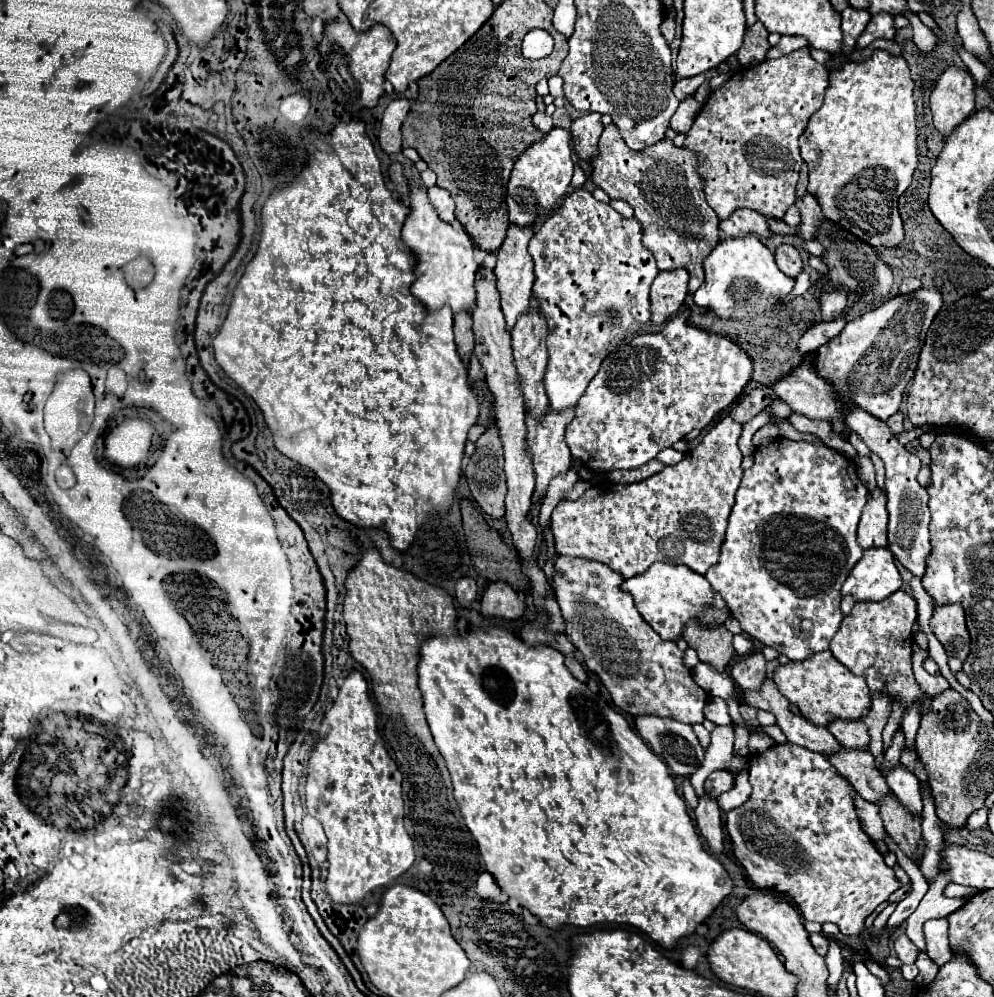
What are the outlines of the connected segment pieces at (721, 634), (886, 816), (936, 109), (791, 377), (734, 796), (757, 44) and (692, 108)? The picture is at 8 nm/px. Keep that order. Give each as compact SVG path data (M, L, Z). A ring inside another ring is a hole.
M688 622L684 640L696 650L700 662L710 664L718 672L726 672L728 664L734 660L736 652L732 648L732 632L726 628L704 630L702 626L696 626L696 622Z
M894 794L886 796L884 802L880 804L880 816L884 820L886 832L890 834L890 838L898 844L898 848L912 860L918 862L916 856L916 848L918 842L922 838L922 818L914 818L906 812L906 808L898 802L898 798Z
M950 66L940 76L938 84L930 96L930 110L934 118L934 128L946 138L968 120L976 110L976 84L972 74Z
M804 360L788 376L776 380L770 388L798 414L820 420L842 420L844 408L832 394L830 384L822 380Z
M742 772L742 774L734 776L734 788L728 790L728 792L724 792L724 794L720 794L718 806L720 806L720 810L728 812L732 808L742 806L750 798L750 794L752 794L752 786L748 782L748 774Z
M760 22L752 24L748 28L748 32L746 32L742 48L738 50L738 62L740 62L740 66L750 68L750 66L756 66L756 64L764 62L768 48L770 48L770 44L768 44L768 32L764 30L764 26Z
M688 98L684 102L680 102L674 118L670 120L670 128L676 132L676 134L686 134L690 128L692 128L692 122L696 118L696 114L700 112L700 104L694 100L694 98Z

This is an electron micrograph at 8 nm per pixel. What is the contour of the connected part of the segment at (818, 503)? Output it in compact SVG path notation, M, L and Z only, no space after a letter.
M776 438L770 444L756 448L756 452L754 452L754 464L752 464L752 468L744 470L744 478L742 478L740 488L736 492L736 502L734 502L732 512L730 512L726 538L724 538L724 544L722 544L722 550L720 550L720 560L704 574L706 580L712 584L712 588L726 602L726 606L730 610L730 616L738 620L738 624L742 626L742 630L748 636L752 636L754 640L762 642L764 646L776 648L780 654L788 656L790 660L806 660L806 658L810 658L816 652L828 650L828 644L830 644L832 636L838 632L840 622L842 622L840 588L842 588L846 576L850 574L850 570L854 568L854 564L860 560L860 556L864 552L860 548L860 544L856 542L856 528L858 528L860 510L862 510L866 498L868 498L868 490L866 490L866 486L856 476L856 464L852 460L844 458L840 452L830 450L824 444L794 442L794 440Z

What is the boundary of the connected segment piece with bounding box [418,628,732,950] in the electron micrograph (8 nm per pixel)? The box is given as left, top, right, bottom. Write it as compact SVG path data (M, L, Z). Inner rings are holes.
M492 628L488 632L476 630L456 638L428 638L422 644L420 658L418 684L424 698L424 712L434 742L450 770L454 798L460 806L462 818L470 834L478 842L478 850L486 862L486 868L494 876L500 890L506 892L510 898L516 898L520 906L530 910L546 928L560 930L560 926L588 928L596 924L630 924L650 936L662 948L672 950L682 938L694 934L696 928L704 924L706 918L714 914L716 906L732 892L730 874L718 858L704 850L700 834L696 832L692 818L688 816L686 802L676 794L676 786L668 772L668 766L628 726L624 716L596 698L586 688L586 684L578 682L568 672L568 668L564 666L564 656L560 652L548 646L530 648L504 628Z

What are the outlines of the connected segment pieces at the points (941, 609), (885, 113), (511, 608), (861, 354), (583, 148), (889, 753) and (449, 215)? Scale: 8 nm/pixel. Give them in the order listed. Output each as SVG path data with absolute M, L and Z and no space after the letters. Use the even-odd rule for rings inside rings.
M960 604L936 606L930 618L930 628L944 646L948 656L964 660L970 652L970 634L966 630L964 610Z
M874 50L872 56L860 62L848 60L842 70L830 72L824 104L810 118L804 134L800 136L800 154L808 164L808 192L816 196L828 220L852 232L876 252L882 248L896 248L904 240L898 196L910 186L918 164L916 104L912 90L914 82L910 78L910 68L902 56L894 56L886 50Z
M504 582L490 584L480 600L480 614L484 618L518 620L524 616L524 610L526 610L524 600Z
M934 288L890 298L884 306L848 322L840 336L818 348L818 374L832 380L866 412L886 422L902 404L904 388L916 370L920 346L940 308L942 296Z
M590 112L578 120L572 122L570 136L572 136L572 148L576 152L578 160L592 162L598 154L598 138L602 134L602 124L600 124L600 114Z
M900 730L894 734L892 746L886 750L884 762L886 762L888 768L894 768L894 766L898 766L898 758L900 758Z
M432 186L432 188L428 188L428 198L430 198L430 202L438 208L438 214L440 214L440 218L444 220L444 222L454 222L456 218L454 218L454 200L452 200L452 196L448 194L448 190L444 190L444 188L438 188L438 186Z

